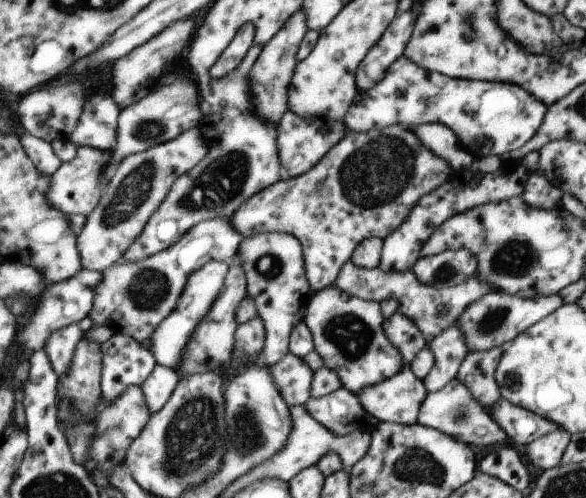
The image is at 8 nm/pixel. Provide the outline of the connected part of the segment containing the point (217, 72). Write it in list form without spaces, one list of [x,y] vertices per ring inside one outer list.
[[[251,23],[241,25],[241,29],[237,31],[237,35],[233,37],[233,41],[227,45],[227,49],[219,55],[217,63],[209,69],[209,77],[211,79],[221,79],[223,75],[227,75],[229,71],[233,71],[239,61],[245,57],[251,41],[255,37],[255,27]]]

